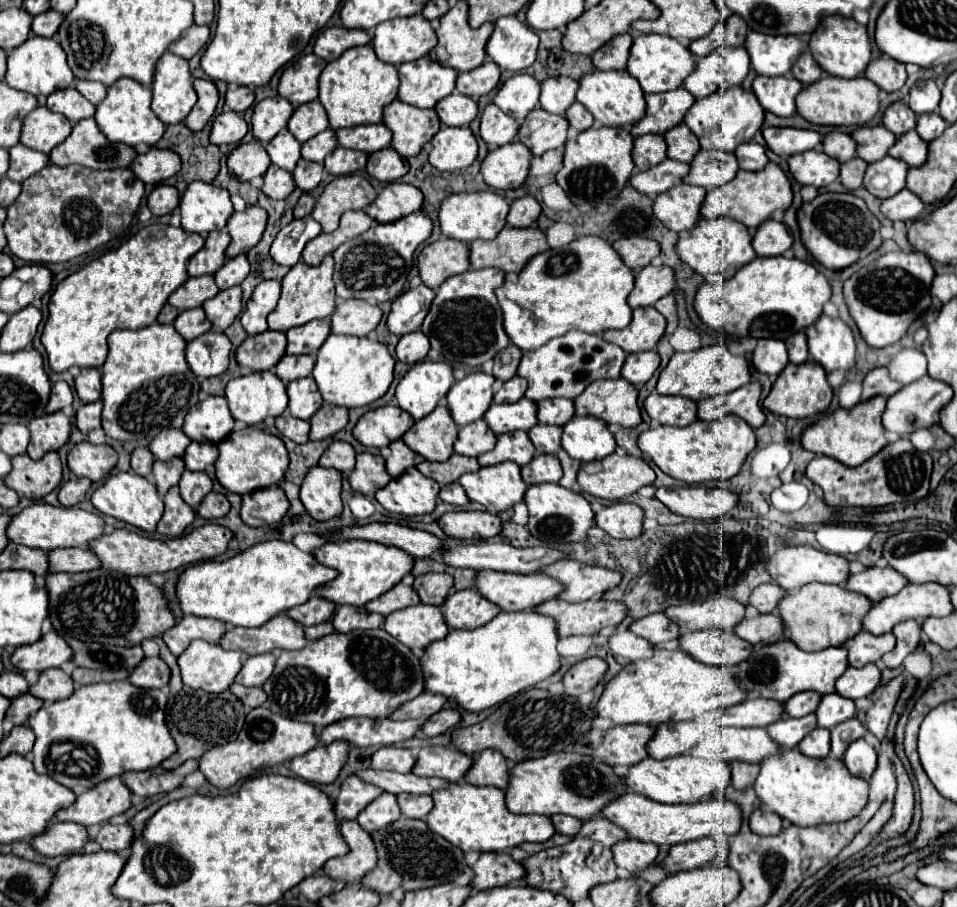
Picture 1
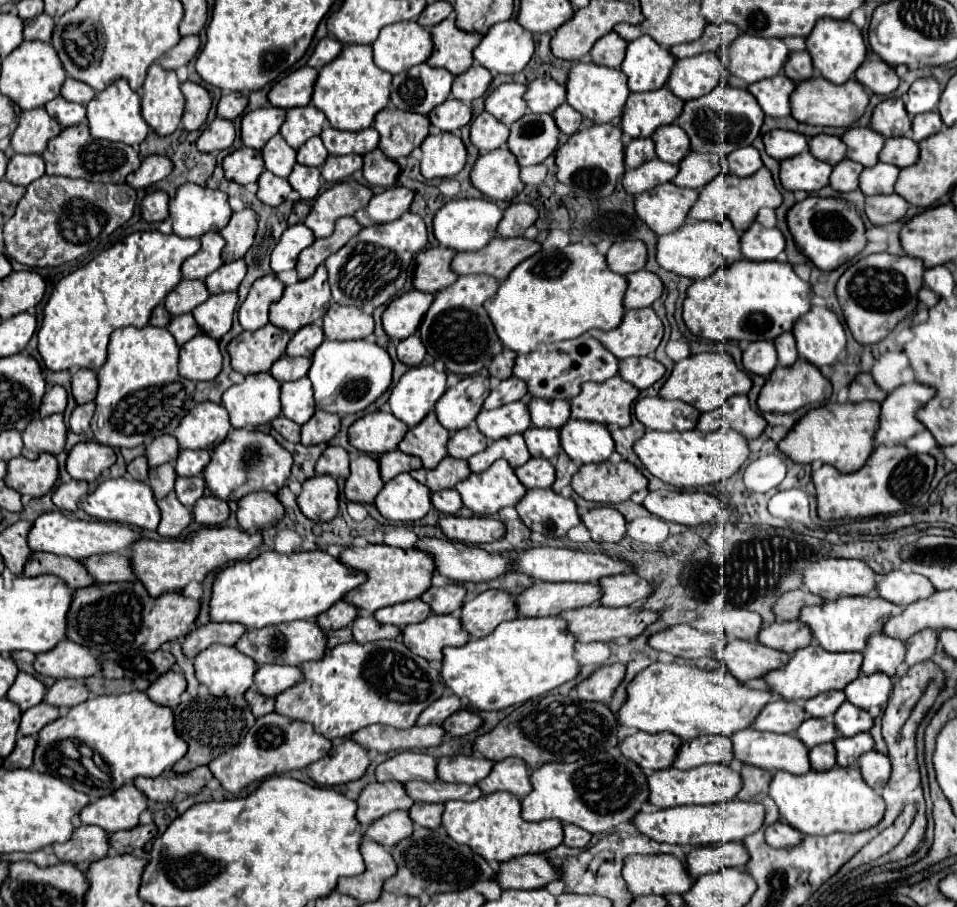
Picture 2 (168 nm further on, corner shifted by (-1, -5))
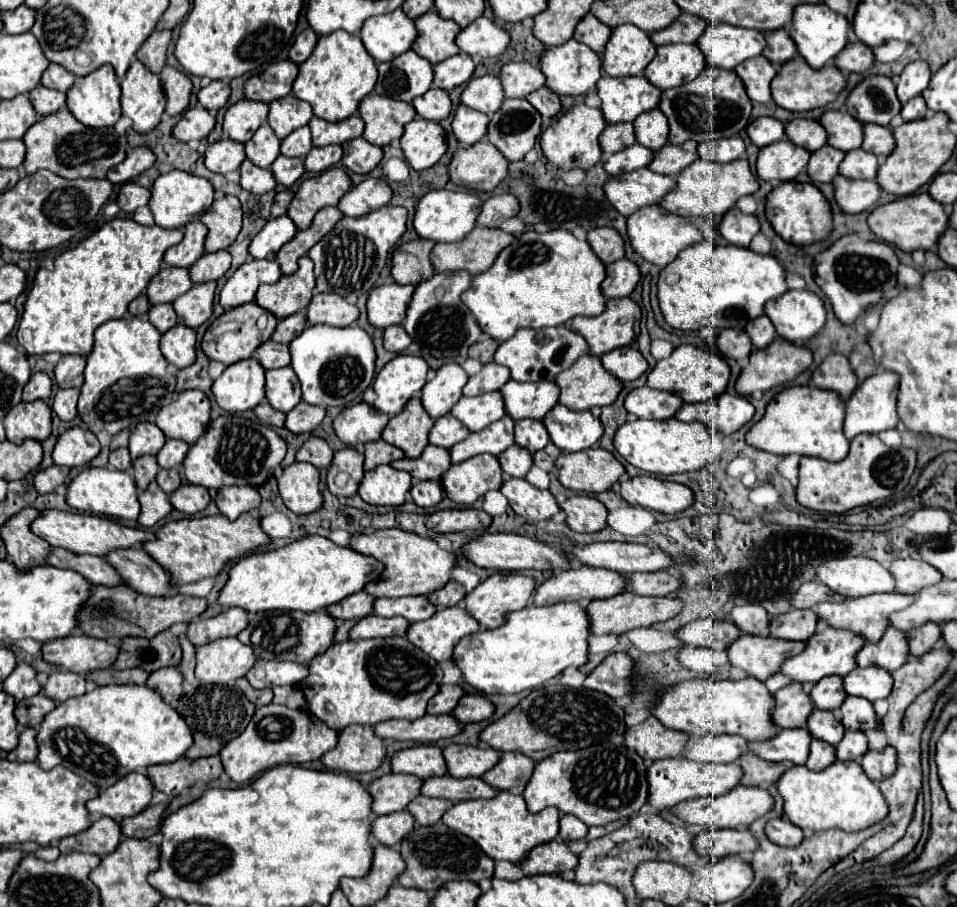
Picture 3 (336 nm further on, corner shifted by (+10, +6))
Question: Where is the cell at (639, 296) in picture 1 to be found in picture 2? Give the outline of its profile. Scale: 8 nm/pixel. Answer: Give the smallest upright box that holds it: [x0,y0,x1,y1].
[624,270,664,310]

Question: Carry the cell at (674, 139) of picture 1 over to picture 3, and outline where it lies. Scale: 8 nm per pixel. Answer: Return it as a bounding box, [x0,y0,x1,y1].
[635,109,669,151]

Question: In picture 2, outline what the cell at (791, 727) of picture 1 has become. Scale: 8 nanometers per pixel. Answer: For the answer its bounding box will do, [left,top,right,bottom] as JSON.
[796,718,838,748]

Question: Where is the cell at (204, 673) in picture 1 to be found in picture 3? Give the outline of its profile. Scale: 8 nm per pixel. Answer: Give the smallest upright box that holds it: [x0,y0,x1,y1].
[195,637,255,685]

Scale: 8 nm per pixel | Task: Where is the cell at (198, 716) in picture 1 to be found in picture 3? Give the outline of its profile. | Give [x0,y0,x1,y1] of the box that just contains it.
[175,685,255,759]

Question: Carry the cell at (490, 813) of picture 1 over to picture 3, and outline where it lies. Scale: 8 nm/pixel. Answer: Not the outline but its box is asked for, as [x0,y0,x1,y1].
[441,791,561,863]

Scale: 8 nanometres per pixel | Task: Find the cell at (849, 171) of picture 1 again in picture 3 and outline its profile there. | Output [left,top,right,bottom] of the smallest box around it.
[807,145,845,183]

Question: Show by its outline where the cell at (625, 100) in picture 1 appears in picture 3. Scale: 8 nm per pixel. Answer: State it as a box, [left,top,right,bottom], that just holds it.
[539,39,603,97]

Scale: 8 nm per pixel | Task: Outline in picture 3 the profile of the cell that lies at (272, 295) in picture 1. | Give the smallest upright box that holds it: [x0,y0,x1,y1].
[219,259,281,311]

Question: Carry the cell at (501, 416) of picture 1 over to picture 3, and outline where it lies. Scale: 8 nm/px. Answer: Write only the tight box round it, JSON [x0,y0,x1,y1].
[451,391,507,431]

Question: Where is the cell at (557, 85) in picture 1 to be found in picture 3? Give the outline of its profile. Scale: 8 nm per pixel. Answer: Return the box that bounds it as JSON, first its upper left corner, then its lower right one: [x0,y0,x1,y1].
[499,63,545,99]

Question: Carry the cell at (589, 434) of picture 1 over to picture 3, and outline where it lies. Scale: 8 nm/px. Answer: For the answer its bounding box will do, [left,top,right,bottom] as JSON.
[543,405,603,451]

